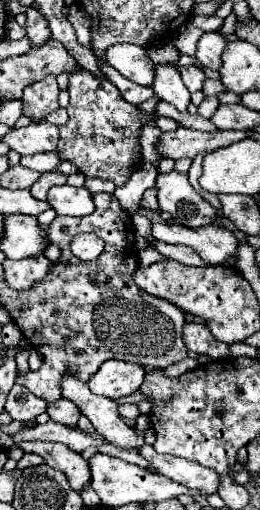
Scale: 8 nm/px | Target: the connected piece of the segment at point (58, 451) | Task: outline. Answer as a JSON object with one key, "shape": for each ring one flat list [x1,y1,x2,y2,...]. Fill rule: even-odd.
{"shape":[[28,441,22,443,20,447,26,453,40,455,50,467,60,469,68,477,68,483,76,493,82,493,82,489,90,485,92,473,88,461,84,461,84,457,72,451,70,447,62,443,46,443,46,441]]}

